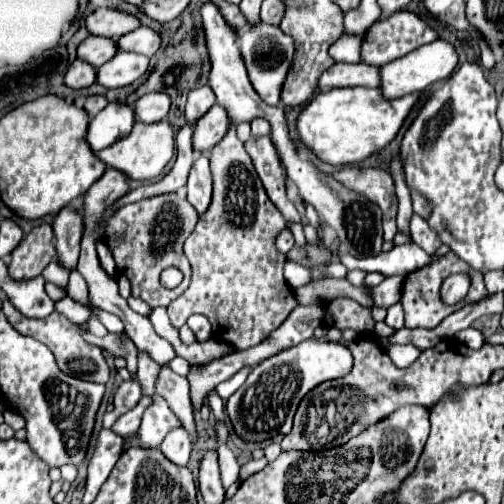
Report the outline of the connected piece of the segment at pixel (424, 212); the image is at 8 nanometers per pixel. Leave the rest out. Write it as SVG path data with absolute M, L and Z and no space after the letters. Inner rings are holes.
M411 192L411 198L413 198L413 212L419 214L419 216L423 216L423 218L427 218L429 212L431 212L431 208L425 202L425 198L421 194L417 194L417 192Z

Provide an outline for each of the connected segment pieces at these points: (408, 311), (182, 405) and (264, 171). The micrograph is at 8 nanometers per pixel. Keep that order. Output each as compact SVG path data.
M447 252L437 262L427 264L427 266L419 268L417 272L411 272L403 282L403 298L401 298L403 312L405 312L405 328L435 328L443 318L447 318L457 308L461 308L459 304L449 306L441 300L441 284L447 276L451 276L455 272L469 272L469 270L471 268L461 258L453 256L453 252Z
M163 366L155 392L169 402L169 408L177 414L177 418L183 422L183 428L195 440L197 432L195 432L195 420L193 420L193 410L191 410L191 402L189 402L187 378L181 378L175 372L171 372L167 366Z
M269 136L259 138L259 140L249 140L245 142L245 148L249 152L249 156L253 158L255 170L267 190L269 200L277 206L277 210L285 216L287 222L301 222L299 212L295 210L295 206L287 200L285 194L285 176L279 164L279 156L269 140Z

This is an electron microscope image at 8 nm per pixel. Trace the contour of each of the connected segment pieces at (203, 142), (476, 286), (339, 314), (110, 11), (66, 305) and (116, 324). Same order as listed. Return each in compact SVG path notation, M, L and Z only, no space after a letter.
M215 104L205 116L201 116L197 120L195 134L193 134L193 148L195 150L213 148L225 136L225 132L229 130L229 124L231 124L231 120L229 120L229 114L225 112L225 108Z
M471 270L469 274L471 274L471 280L473 280L473 282L471 282L471 288L469 288L469 292L467 292L465 300L461 300L461 306L469 304L469 302L475 302L475 300L481 300L481 298L487 294L485 284L483 284L483 276L481 276L481 274L477 274L475 270Z
M337 298L327 304L327 318L325 326L335 326L335 328L351 328L357 334L371 334L373 332L373 316L363 314L363 306L349 300L349 298Z
M107 6L97 8L93 14L87 16L85 22L91 34L111 36L115 40L141 26L141 20L135 14L119 8L107 8Z
M69 296L57 300L57 302L55 302L55 310L61 312L61 314L65 314L71 322L75 322L75 324L83 324L83 306L77 304L75 300L71 300Z
M93 310L93 314L97 316L97 320L109 330L109 332L121 332L123 330L123 324L121 324L121 318L119 316L113 316L113 314L109 314L109 312L105 312L105 310Z

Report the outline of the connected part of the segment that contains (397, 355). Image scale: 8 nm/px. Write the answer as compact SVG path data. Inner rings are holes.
M397 344L397 346L389 346L387 354L389 354L389 358L393 360L393 364L395 364L397 368L405 368L405 366L413 364L413 362L419 358L421 350L419 350L419 348L413 348L411 344L407 344L407 346L399 346L399 344Z

